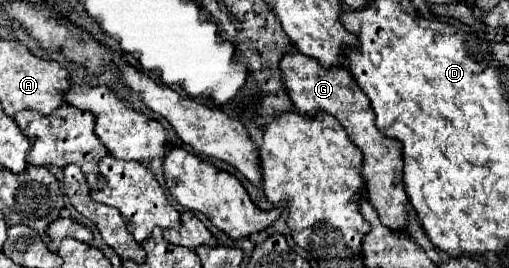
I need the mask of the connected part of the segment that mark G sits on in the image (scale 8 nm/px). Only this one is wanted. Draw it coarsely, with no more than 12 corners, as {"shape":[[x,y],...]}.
{"shape":[[289,53],[287,93],[303,115],[333,115],[363,153],[381,223],[407,231],[403,149],[375,127],[345,67]]}

